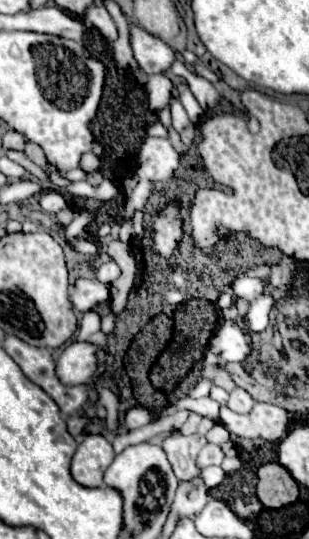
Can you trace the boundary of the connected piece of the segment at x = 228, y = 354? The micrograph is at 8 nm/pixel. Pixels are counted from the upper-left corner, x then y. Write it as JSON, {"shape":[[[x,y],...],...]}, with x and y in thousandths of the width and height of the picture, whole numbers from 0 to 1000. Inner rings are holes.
{"shape":[[[715,596],[709,607],[702,607],[702,618],[683,625],[676,633],[676,651],[689,655],[709,655],[722,670],[780,670],[793,666],[806,655],[819,655],[819,636],[799,633],[793,618],[754,599],[754,596]]]}

